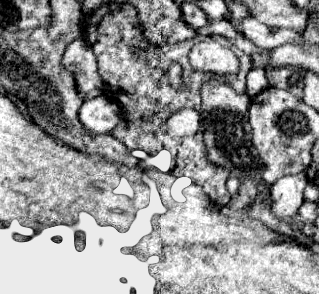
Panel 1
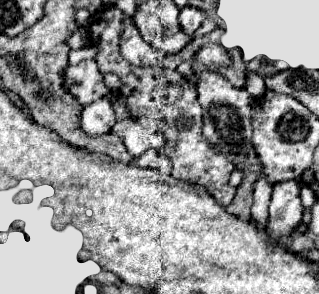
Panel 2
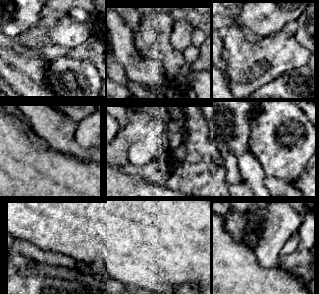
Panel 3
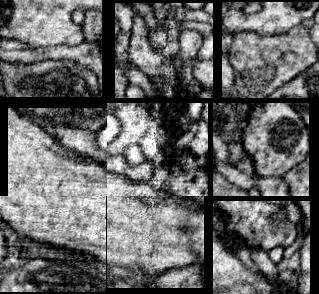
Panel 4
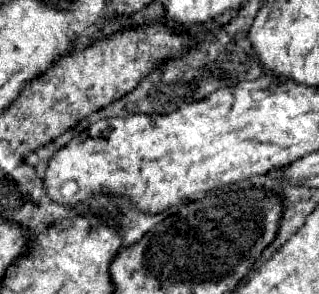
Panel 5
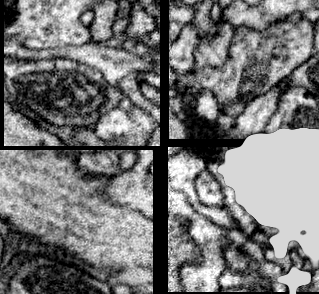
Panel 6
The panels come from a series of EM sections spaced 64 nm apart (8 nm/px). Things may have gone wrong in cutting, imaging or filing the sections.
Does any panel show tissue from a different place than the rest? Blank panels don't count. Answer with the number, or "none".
5

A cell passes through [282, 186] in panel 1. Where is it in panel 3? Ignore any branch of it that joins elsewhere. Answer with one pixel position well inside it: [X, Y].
[283, 221]

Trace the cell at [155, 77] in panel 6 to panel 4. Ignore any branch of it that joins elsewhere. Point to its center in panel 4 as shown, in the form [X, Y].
[141, 54]

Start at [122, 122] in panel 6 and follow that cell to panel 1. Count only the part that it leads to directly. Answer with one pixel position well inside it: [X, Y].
[100, 115]

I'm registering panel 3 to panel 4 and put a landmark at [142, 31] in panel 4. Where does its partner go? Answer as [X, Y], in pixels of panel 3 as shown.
[131, 35]

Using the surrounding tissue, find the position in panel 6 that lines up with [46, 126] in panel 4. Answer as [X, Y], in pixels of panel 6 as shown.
[41, 115]

